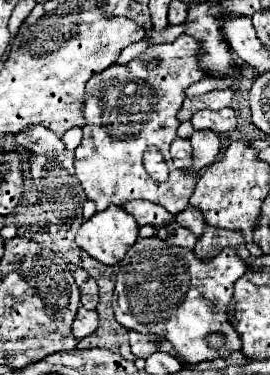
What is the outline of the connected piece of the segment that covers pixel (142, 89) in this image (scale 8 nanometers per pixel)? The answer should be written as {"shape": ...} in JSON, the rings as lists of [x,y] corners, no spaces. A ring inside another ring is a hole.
{"shape":[[[183,33],[177,37],[177,41],[173,41],[169,45],[153,45],[147,51],[153,51],[153,55],[159,57],[157,67],[149,69],[143,59],[133,59],[127,65],[107,67],[103,73],[93,75],[91,81],[87,83],[87,95],[85,95],[85,105],[83,105],[87,125],[83,127],[81,145],[75,149],[75,173],[79,177],[79,183],[81,183],[87,199],[95,201],[97,211],[105,211],[109,205],[119,207],[119,205],[133,201],[133,199],[145,199],[145,201],[159,203],[171,215],[177,215],[189,205],[189,197],[191,197],[195,183],[197,183],[197,175],[189,175],[189,173],[175,169],[171,165],[169,147],[171,147],[173,139],[177,137],[177,127],[179,127],[177,111],[181,109],[181,103],[185,101],[185,89],[191,83],[197,83],[205,77],[205,73],[197,65],[199,63],[199,43],[193,37]],[[151,145],[159,147],[165,161],[169,163],[169,171],[171,172],[165,183],[153,181],[141,163],[145,149]]]}

